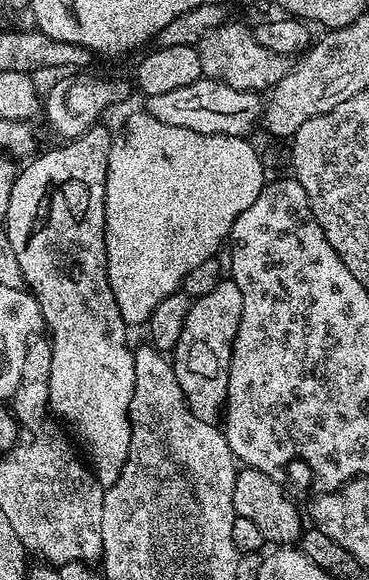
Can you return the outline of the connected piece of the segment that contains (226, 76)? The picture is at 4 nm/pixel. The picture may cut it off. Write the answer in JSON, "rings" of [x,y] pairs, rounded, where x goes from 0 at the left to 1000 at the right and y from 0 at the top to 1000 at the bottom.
{"rings":[[[634,36],[610,38],[588,48],[572,50],[547,64],[531,83],[539,91],[547,131],[593,140],[604,147],[626,147],[626,153],[659,153],[699,160],[726,159],[756,140],[767,140],[767,133],[778,133],[789,114],[786,97],[759,95],[734,84],[713,84],[713,78],[702,78],[702,71],[691,71],[686,55],[672,45],[664,48],[659,41],[634,40]]]}

